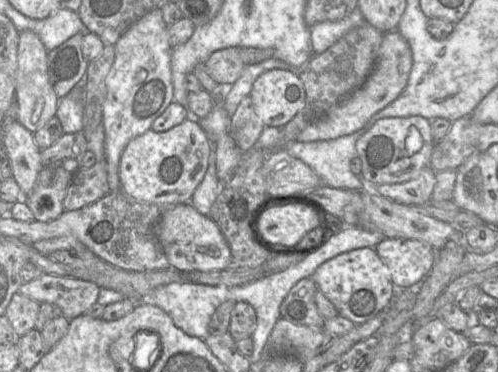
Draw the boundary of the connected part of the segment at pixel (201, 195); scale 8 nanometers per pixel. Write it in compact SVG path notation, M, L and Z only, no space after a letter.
M211 142L207 170L190 199L190 203L204 216L209 216L210 209L220 192L220 181L216 173L216 151L216 142Z

